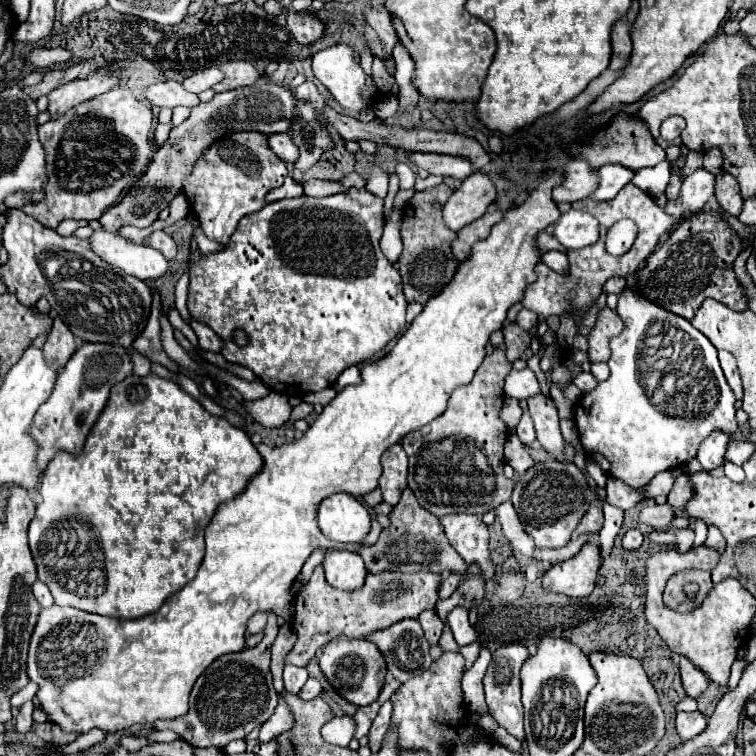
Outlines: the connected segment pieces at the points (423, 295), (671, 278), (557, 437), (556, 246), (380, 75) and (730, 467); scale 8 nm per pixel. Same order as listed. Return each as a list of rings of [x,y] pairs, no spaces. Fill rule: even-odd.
[[[445,184],[427,188],[423,192],[417,192],[409,200],[407,214],[403,214],[401,222],[401,240],[403,240],[403,254],[397,262],[397,270],[403,278],[403,292],[407,302],[419,302],[425,304],[429,298],[437,296],[453,278],[457,270],[457,260],[451,254],[451,240],[455,238],[455,232],[445,226],[445,220],[441,216],[441,210],[453,190]]]
[[[707,210],[707,212],[697,212],[693,216],[689,216],[687,220],[683,220],[671,234],[669,238],[663,242],[663,246],[659,246],[647,260],[647,264],[633,274],[633,286],[637,288],[637,292],[641,296],[649,296],[649,300],[657,302],[659,306],[663,306],[669,312],[675,312],[687,320],[691,320],[697,312],[697,308],[701,306],[701,302],[705,298],[715,298],[717,302],[735,308],[737,312],[747,310],[747,294],[743,290],[743,286],[737,282],[737,276],[733,272],[733,260],[743,252],[743,242],[737,236],[737,232],[723,220],[721,212],[717,210]]]
[[[541,392],[535,394],[535,396],[529,396],[527,402],[529,402],[529,414],[535,422],[537,440],[557,460],[565,460],[565,456],[563,456],[563,436],[561,436],[561,430],[559,430],[559,416],[557,416],[555,402],[551,400],[551,396],[545,396]]]
[[[541,234],[539,238],[537,238],[537,244],[539,244],[539,248],[543,250],[543,252],[549,252],[549,250],[559,250],[559,252],[567,252],[565,250],[565,246],[561,244],[561,242],[557,242],[553,236],[549,236],[549,234]]]
[[[377,56],[373,57],[372,74],[374,82],[382,94],[398,98],[399,87],[394,77],[391,76],[384,68],[382,60]]]
[[[725,462],[723,470],[725,470],[725,476],[727,476],[729,480],[733,480],[733,482],[743,482],[743,478],[745,478],[745,472],[743,472],[743,468],[741,468],[741,466],[737,466],[737,464]]]

